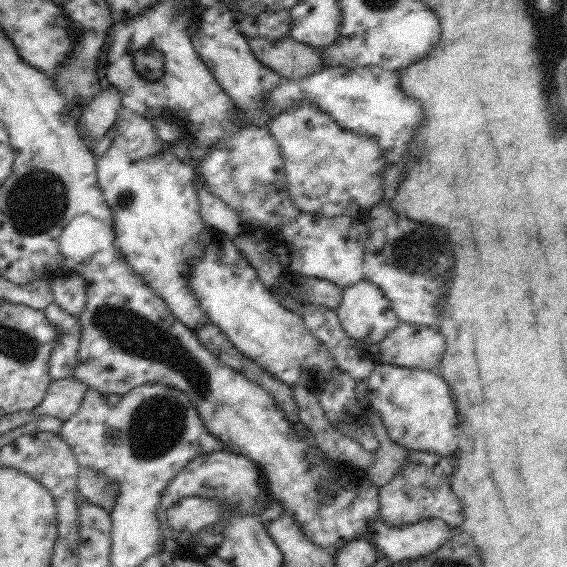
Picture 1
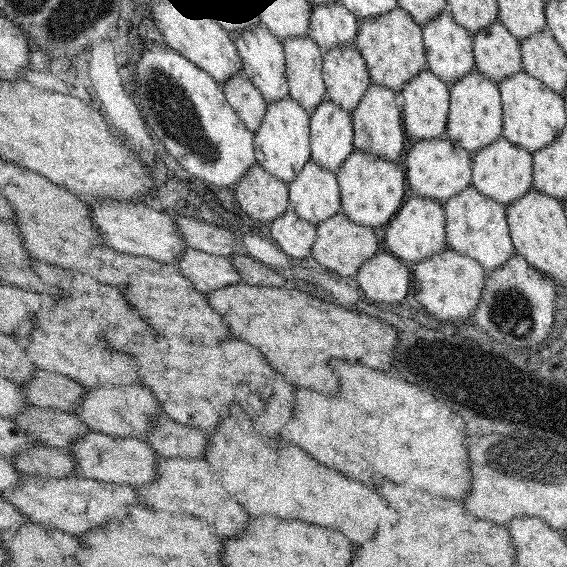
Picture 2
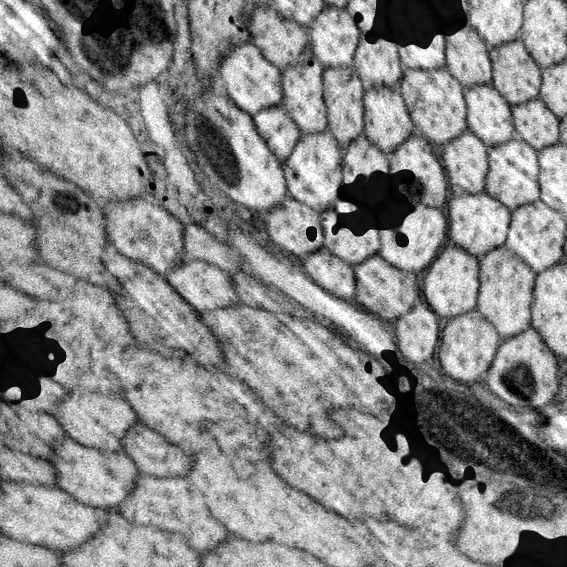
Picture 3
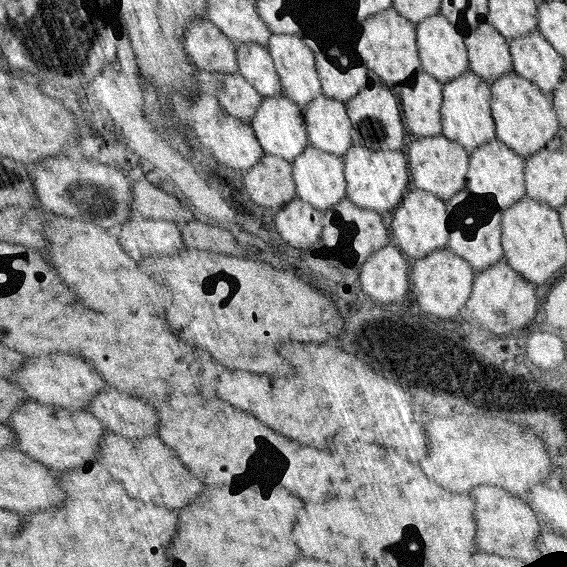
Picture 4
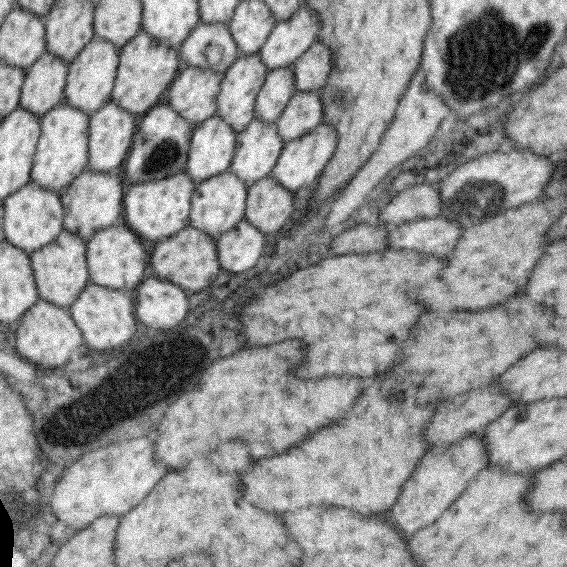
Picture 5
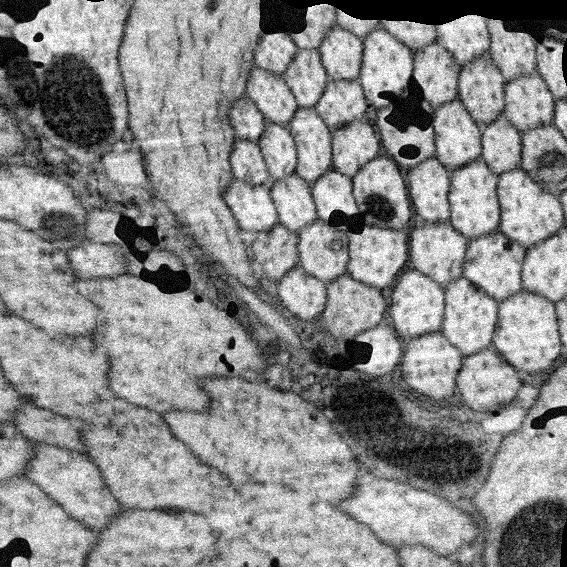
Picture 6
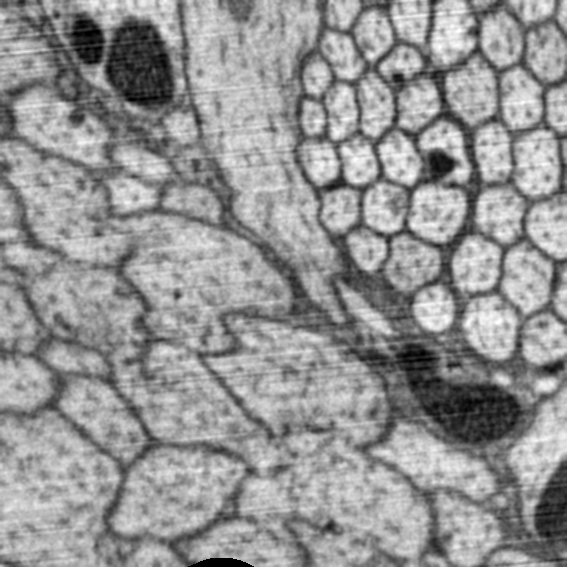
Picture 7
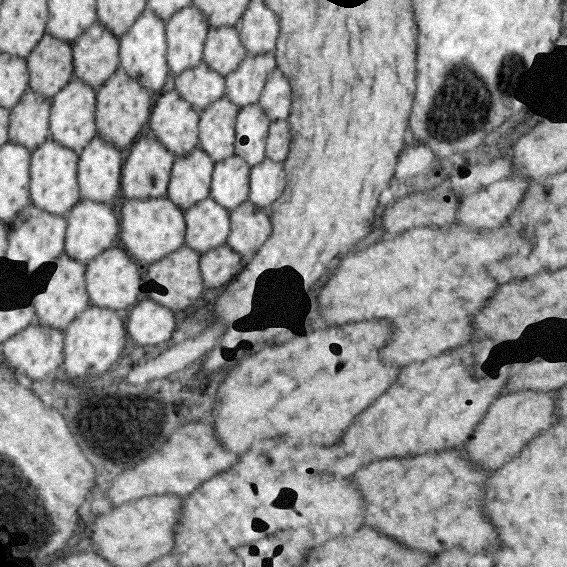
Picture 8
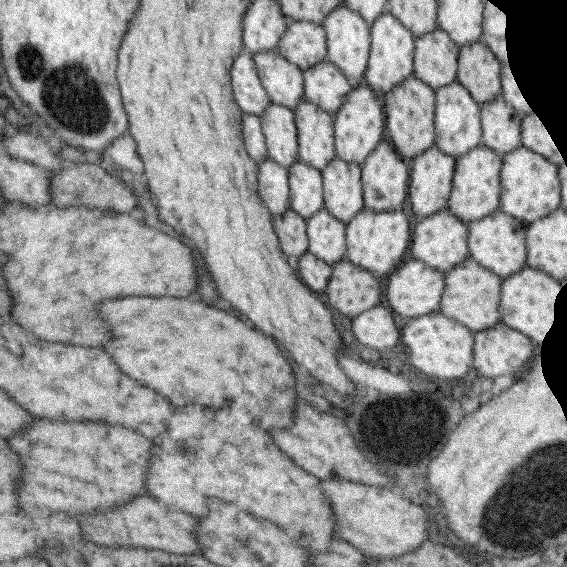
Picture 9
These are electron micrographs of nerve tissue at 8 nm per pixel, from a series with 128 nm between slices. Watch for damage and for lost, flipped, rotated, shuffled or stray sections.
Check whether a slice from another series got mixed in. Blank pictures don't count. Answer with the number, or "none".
1

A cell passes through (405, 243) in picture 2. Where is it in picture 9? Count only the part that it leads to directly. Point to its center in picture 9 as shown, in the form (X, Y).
(415, 290)

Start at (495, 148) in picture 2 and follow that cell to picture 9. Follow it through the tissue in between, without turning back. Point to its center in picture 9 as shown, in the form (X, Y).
(498, 241)

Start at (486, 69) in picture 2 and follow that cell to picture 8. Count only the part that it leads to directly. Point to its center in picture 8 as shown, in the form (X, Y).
(28, 125)

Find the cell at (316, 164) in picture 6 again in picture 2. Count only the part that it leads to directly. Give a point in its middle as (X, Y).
(306, 72)

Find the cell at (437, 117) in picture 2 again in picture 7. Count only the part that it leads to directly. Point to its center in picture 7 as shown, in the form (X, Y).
(493, 144)

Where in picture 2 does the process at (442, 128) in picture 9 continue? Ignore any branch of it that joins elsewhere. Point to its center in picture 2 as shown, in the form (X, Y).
(451, 52)

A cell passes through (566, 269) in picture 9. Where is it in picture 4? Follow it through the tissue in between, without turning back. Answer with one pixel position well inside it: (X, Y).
(554, 176)

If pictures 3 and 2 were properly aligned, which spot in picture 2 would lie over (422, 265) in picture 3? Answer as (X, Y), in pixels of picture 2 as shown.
(387, 227)

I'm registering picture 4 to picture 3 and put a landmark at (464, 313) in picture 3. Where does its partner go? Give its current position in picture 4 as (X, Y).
(430, 243)

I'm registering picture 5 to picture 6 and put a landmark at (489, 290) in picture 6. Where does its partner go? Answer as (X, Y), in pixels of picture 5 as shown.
(34, 252)

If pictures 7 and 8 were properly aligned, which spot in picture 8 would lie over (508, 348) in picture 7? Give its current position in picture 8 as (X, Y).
(80, 354)

